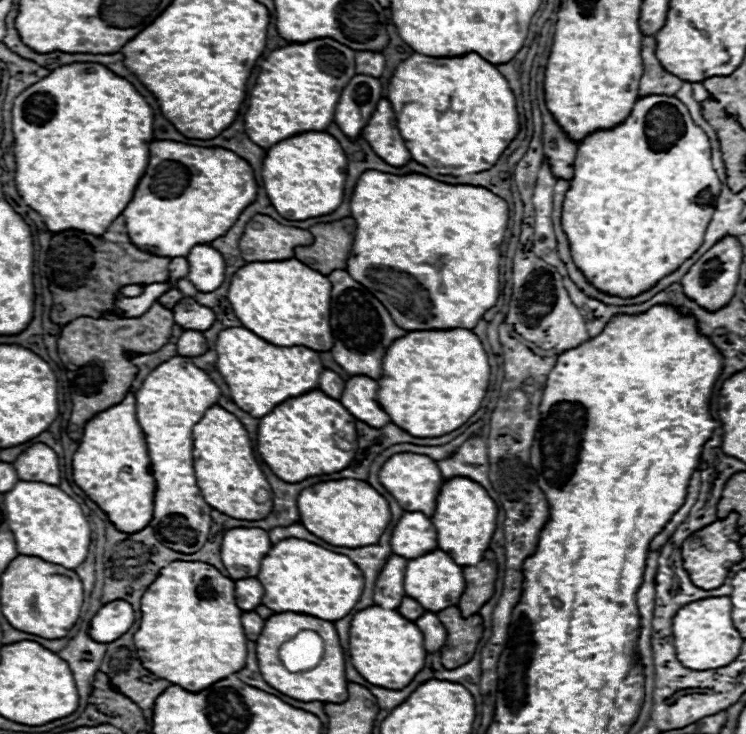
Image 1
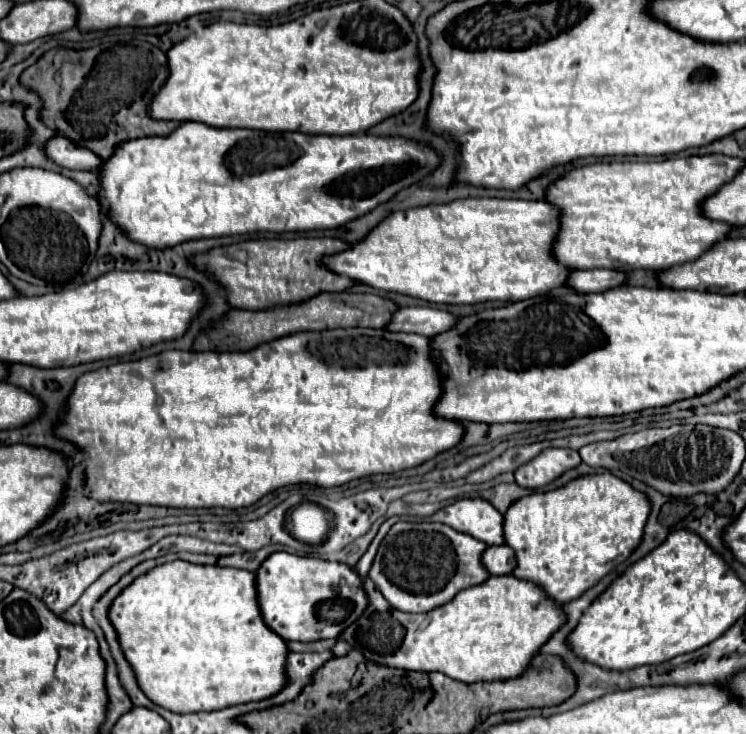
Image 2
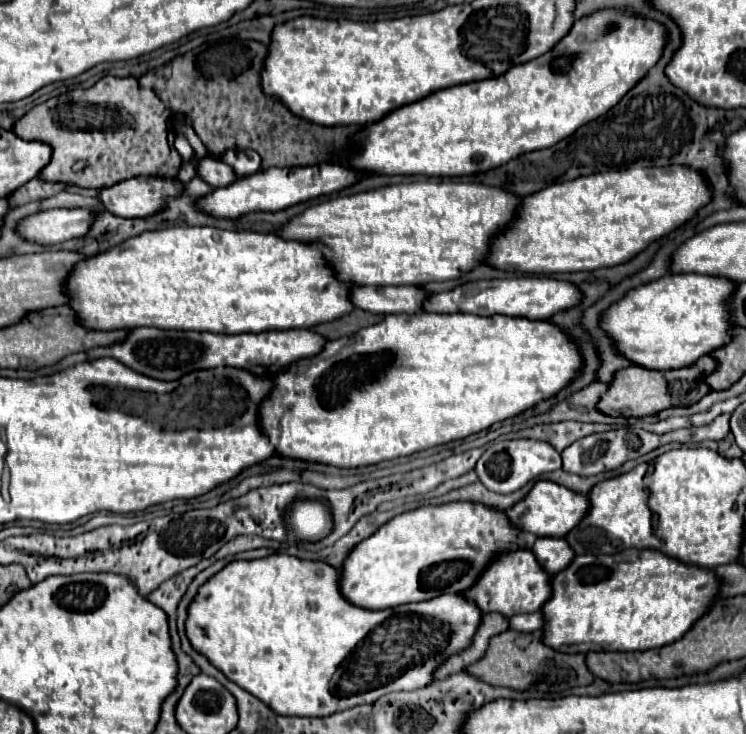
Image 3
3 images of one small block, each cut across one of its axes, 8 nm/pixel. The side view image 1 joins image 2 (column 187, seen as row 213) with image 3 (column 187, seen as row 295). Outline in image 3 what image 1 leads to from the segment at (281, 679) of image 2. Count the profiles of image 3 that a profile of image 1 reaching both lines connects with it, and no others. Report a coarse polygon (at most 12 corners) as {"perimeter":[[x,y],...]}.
{"perimeter":[[234,560],[186,636],[278,714],[430,684],[460,594],[364,610],[338,570]]}

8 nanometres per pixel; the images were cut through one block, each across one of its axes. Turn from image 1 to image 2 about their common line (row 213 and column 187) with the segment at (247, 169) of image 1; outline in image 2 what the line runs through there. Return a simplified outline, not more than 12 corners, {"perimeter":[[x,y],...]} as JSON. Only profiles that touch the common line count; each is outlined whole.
{"perimeter":[[370,134],[122,142],[104,214],[146,248],[338,228],[440,164]]}

